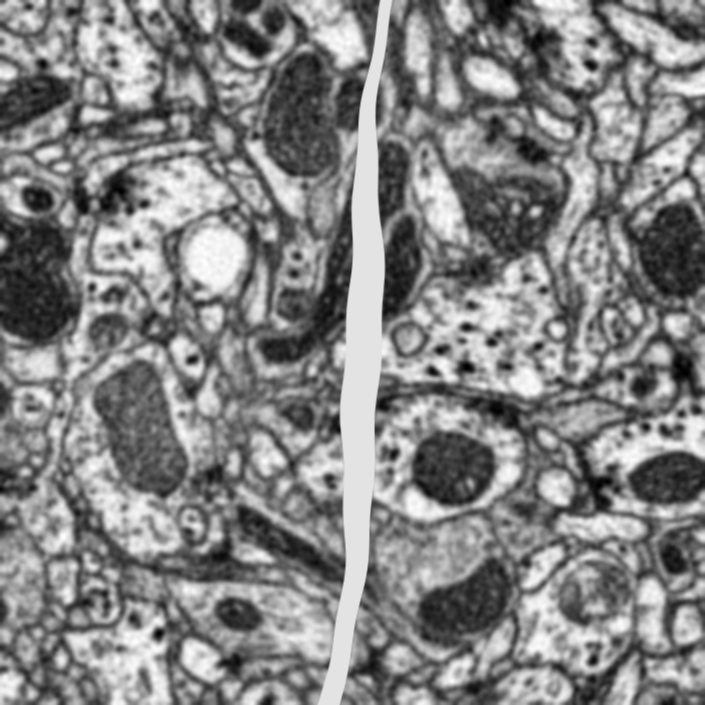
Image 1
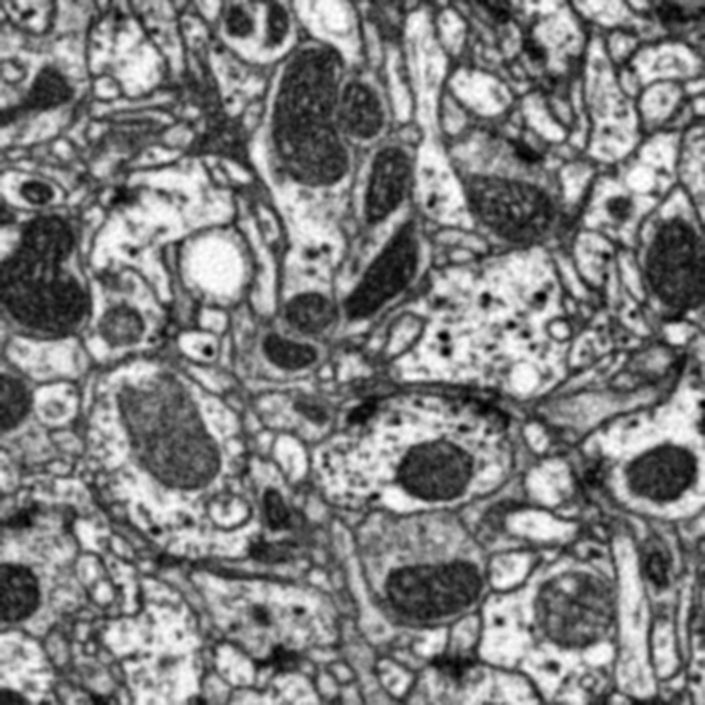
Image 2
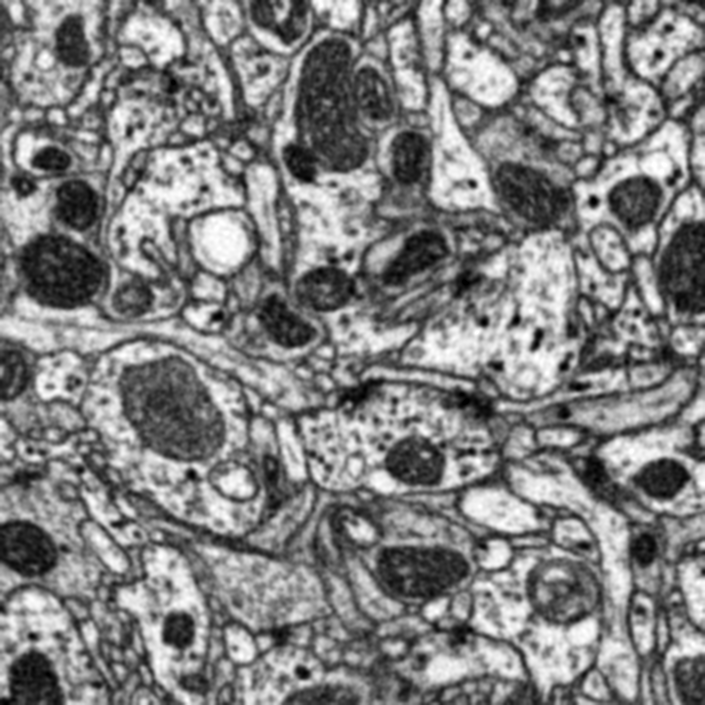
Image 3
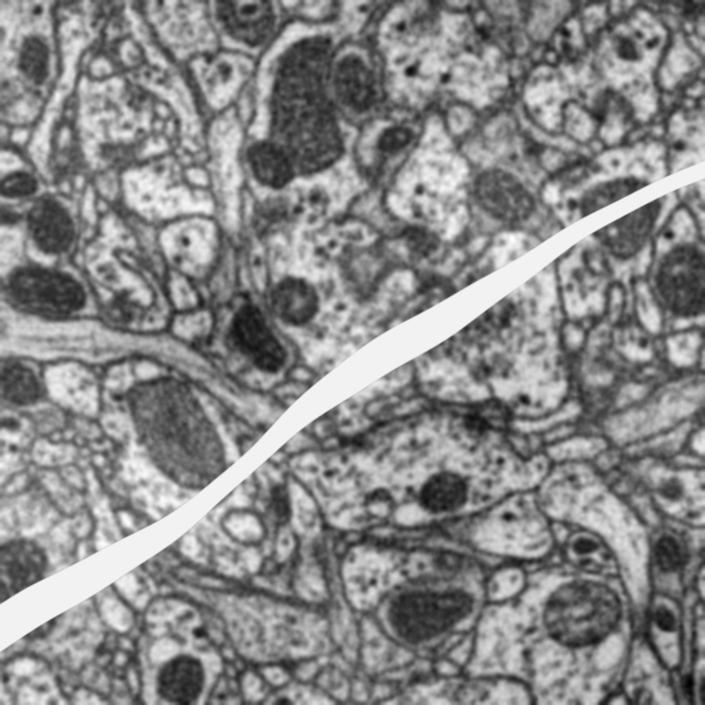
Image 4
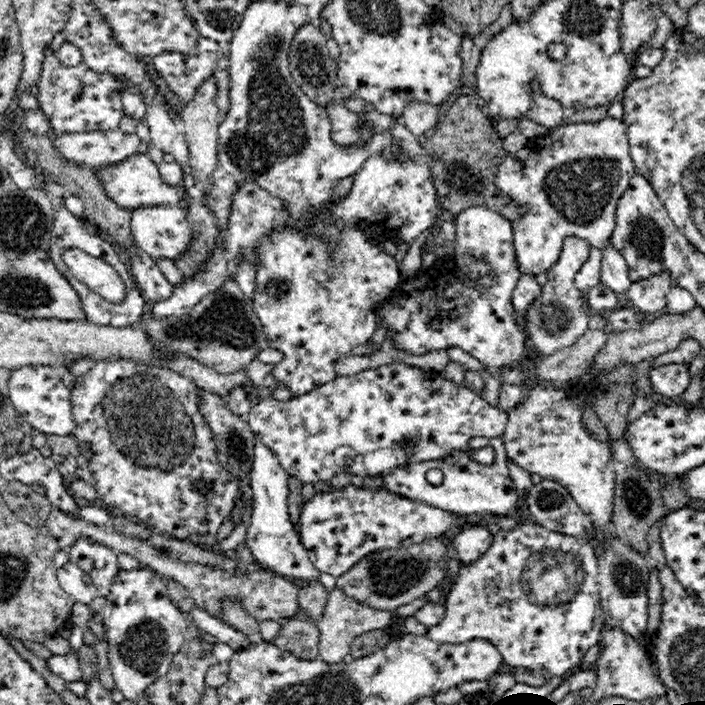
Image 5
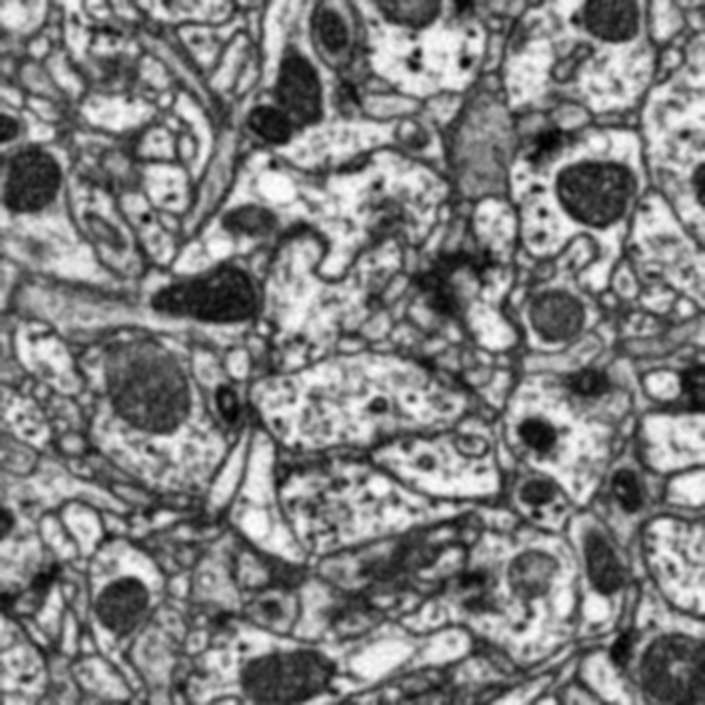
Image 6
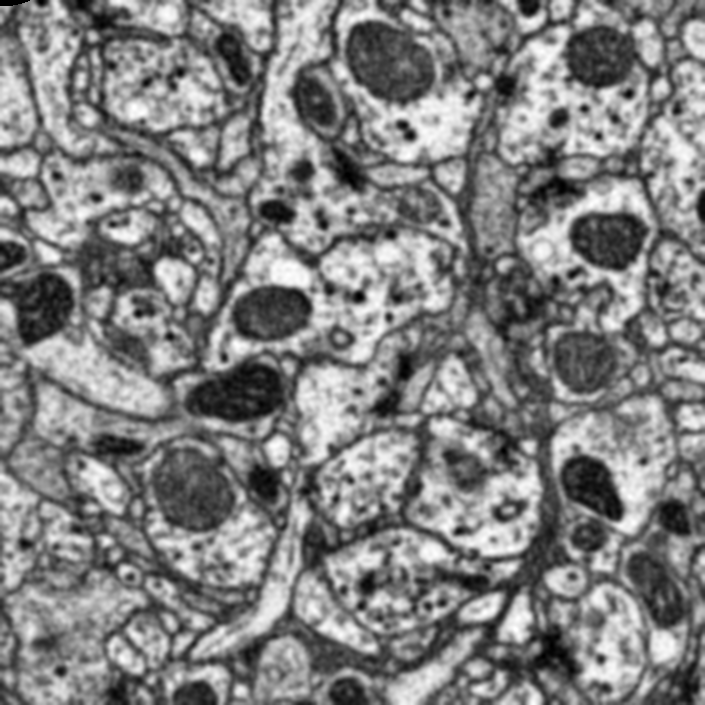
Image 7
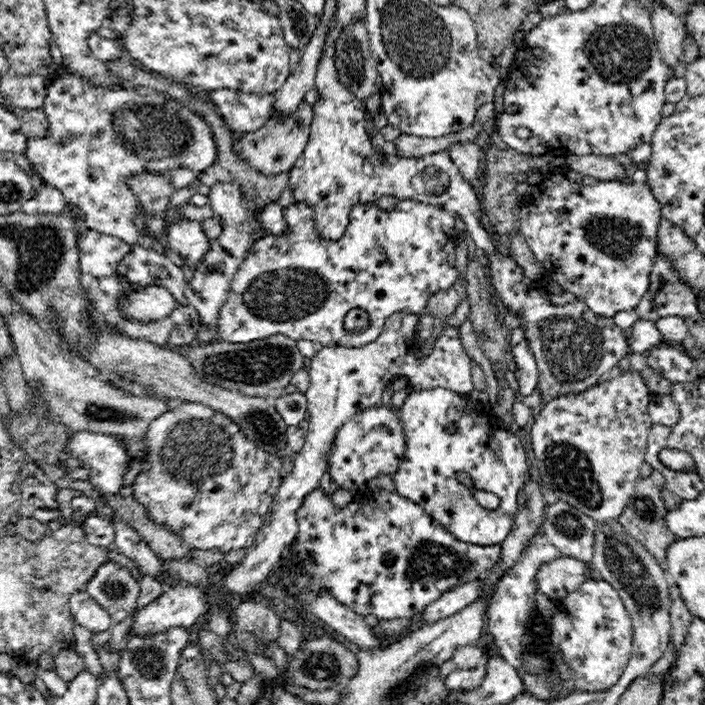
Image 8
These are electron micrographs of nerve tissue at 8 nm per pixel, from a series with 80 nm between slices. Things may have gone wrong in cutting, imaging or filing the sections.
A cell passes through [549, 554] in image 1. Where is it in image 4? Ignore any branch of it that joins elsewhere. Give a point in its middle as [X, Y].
[505, 583]

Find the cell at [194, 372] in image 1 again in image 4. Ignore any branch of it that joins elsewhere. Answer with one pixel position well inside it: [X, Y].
[189, 327]

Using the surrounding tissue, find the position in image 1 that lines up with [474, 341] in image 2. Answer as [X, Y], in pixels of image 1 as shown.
[474, 348]

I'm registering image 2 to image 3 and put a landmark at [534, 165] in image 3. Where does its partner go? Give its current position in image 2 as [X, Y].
[515, 181]

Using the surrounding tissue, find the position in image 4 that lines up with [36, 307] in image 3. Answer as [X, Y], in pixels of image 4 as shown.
[26, 321]

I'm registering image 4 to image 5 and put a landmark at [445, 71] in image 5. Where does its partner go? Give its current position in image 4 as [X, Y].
[491, 84]

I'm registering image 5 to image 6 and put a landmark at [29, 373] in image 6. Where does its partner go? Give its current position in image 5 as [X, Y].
[32, 421]

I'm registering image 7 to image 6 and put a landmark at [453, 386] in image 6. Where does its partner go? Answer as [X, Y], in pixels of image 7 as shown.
[493, 447]

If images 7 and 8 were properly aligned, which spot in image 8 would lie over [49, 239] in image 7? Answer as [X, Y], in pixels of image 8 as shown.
[52, 179]

